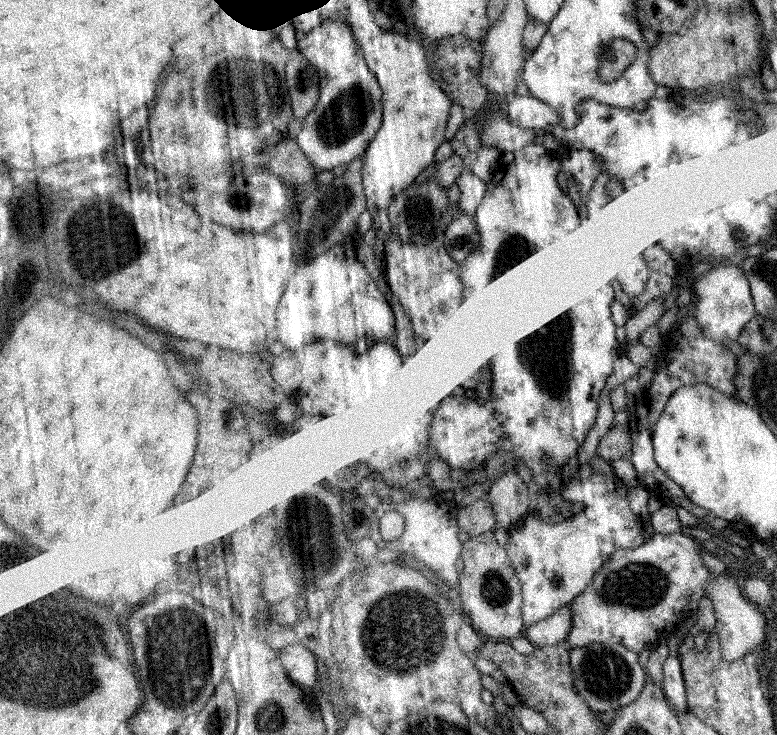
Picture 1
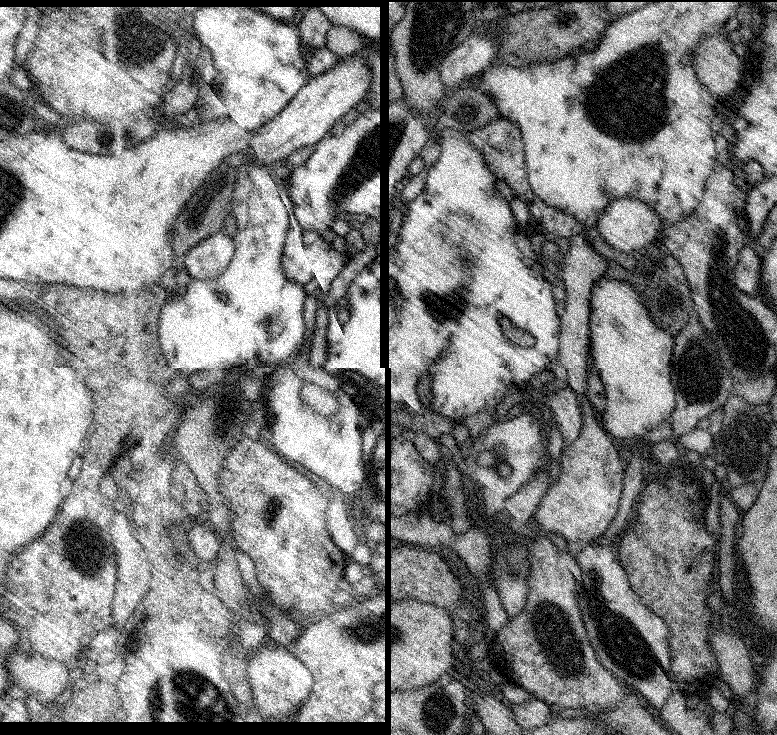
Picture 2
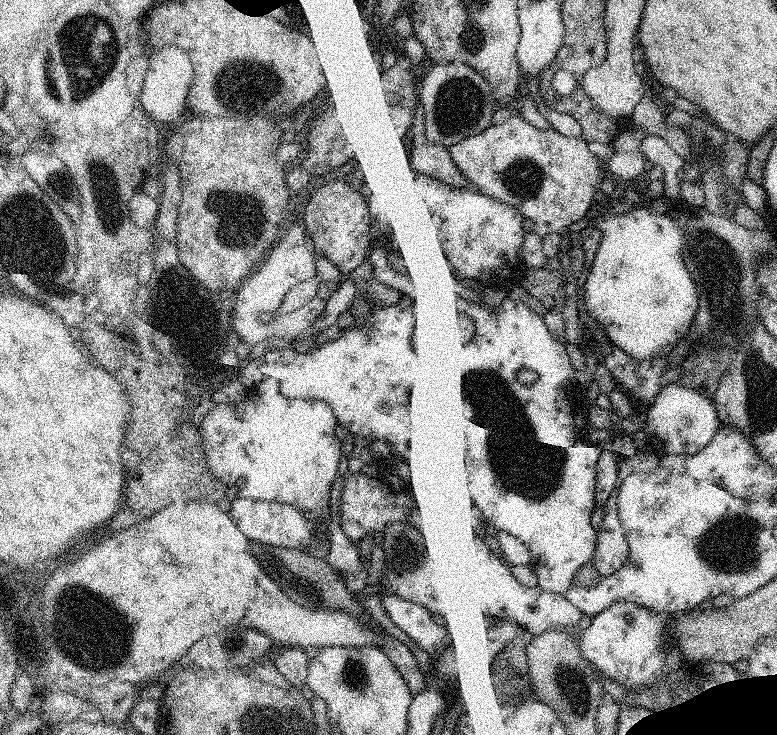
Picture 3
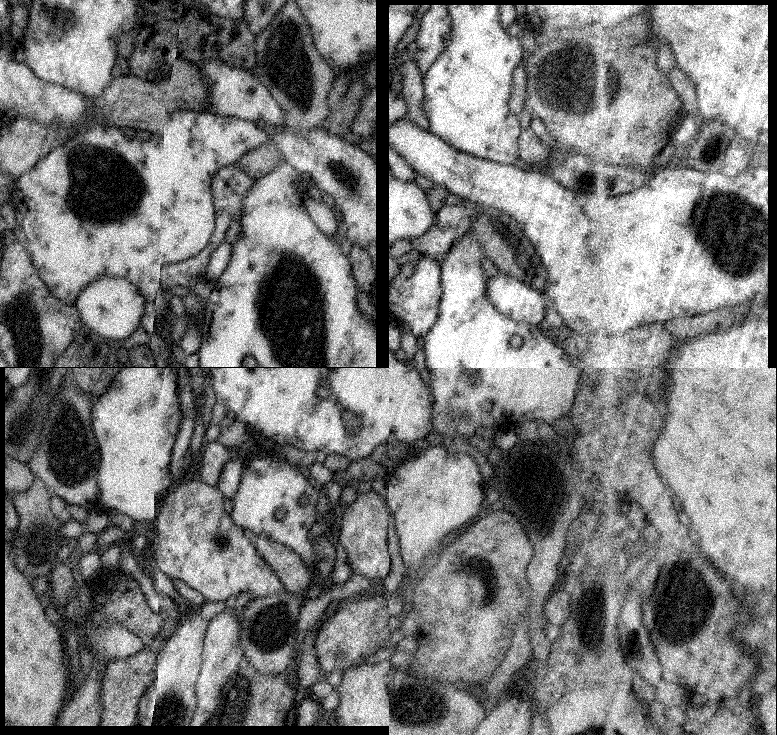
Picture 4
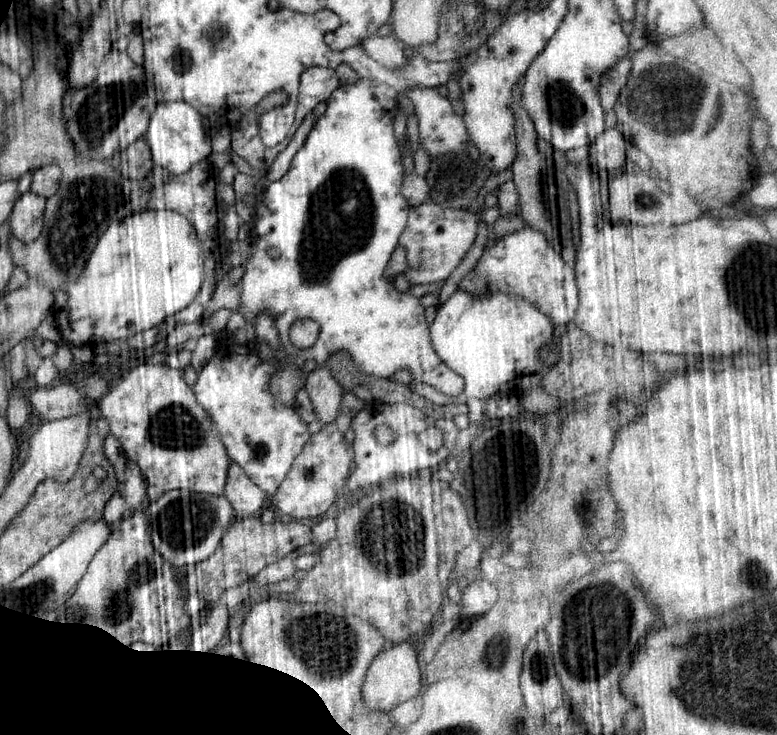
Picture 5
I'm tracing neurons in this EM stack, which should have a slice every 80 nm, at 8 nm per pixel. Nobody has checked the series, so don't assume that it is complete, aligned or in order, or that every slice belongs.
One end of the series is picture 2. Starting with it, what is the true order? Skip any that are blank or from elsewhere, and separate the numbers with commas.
2, 4, 3, 5, 1

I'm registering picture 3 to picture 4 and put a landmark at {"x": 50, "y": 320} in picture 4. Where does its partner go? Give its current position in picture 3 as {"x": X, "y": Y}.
{"x": 738, "y": 391}

